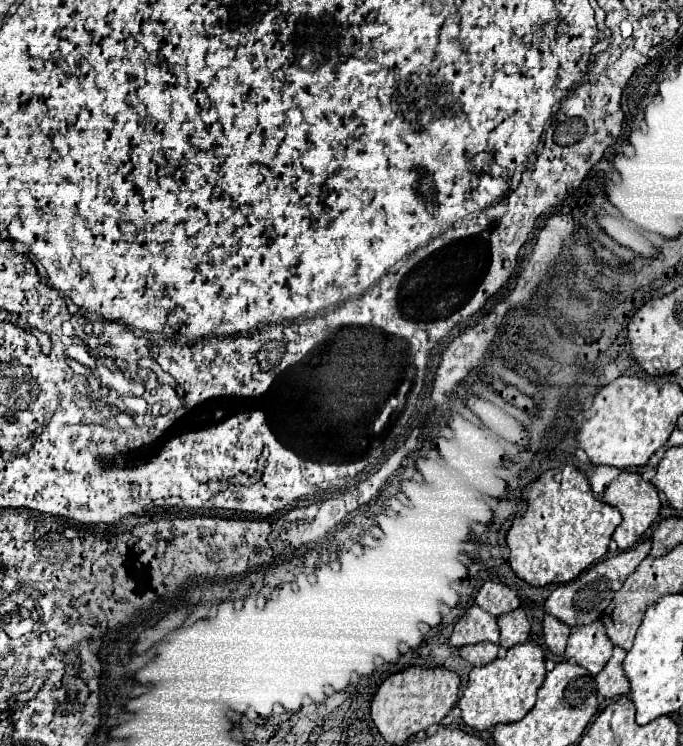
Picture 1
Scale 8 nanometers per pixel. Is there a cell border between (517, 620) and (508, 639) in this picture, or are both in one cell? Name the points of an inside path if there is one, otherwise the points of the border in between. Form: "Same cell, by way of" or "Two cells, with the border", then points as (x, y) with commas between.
Same cell, by way of (516, 635)

